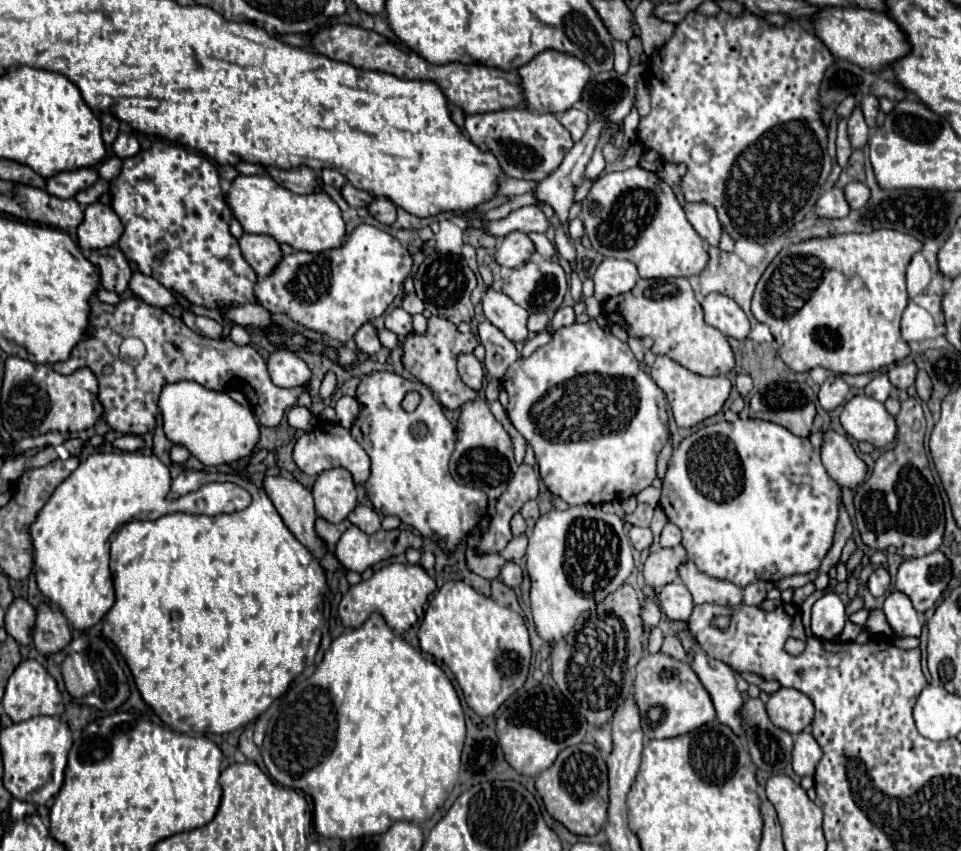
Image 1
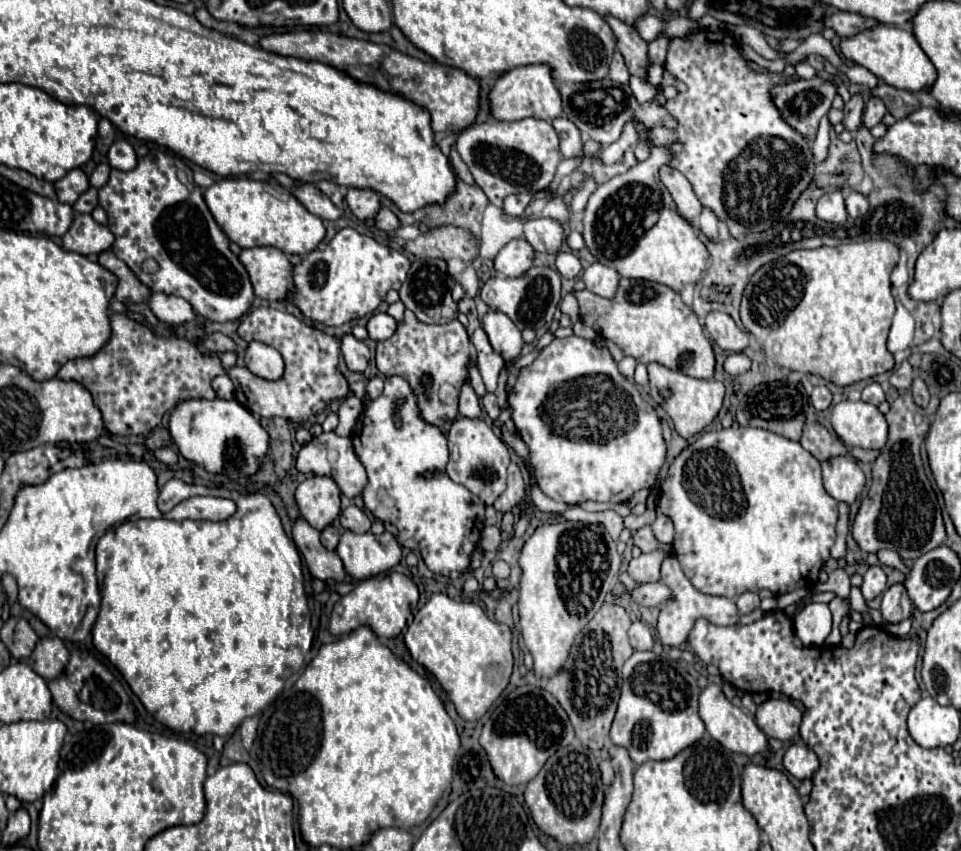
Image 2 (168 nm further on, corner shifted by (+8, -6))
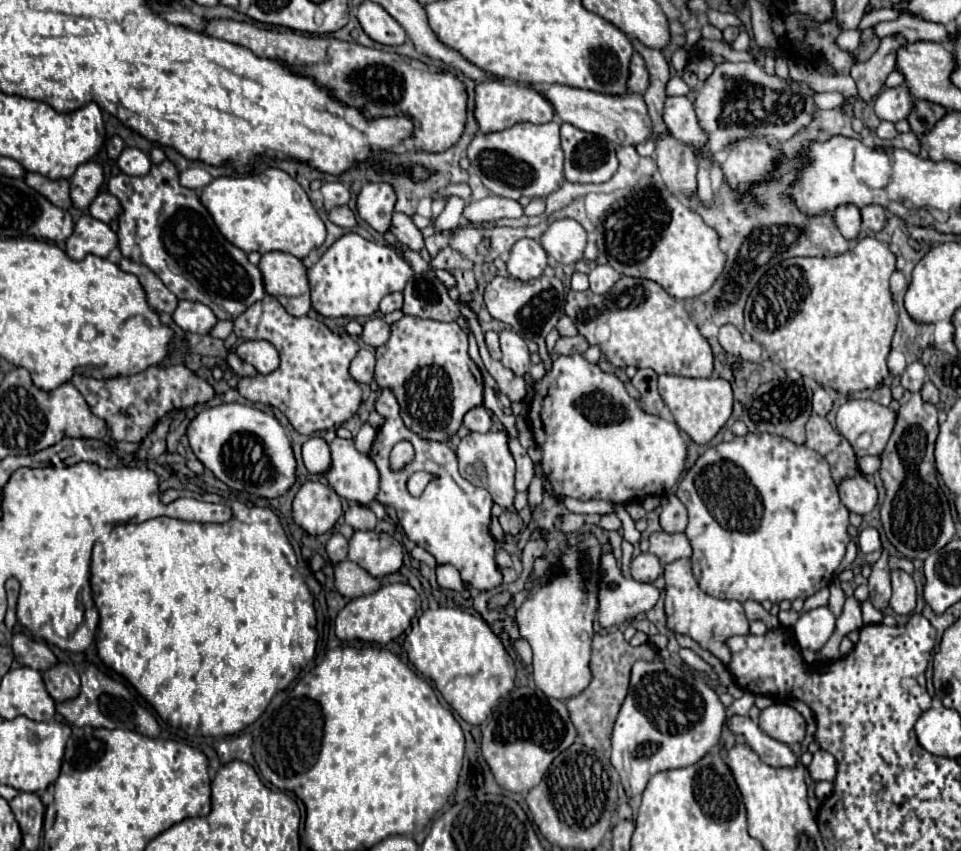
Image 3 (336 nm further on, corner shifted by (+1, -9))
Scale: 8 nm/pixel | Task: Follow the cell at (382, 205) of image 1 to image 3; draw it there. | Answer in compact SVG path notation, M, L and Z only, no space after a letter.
M394 213L392 217L392 227L390 227L392 235L408 249L412 251L422 251L424 249L424 237L422 231L412 223L410 217L406 217L404 213Z

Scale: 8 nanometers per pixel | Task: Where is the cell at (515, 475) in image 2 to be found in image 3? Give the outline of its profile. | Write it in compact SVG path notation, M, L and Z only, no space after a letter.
M508 439L508 449L516 461L516 491L526 491L532 477L534 477L534 463L528 457L526 449L518 443L518 439Z

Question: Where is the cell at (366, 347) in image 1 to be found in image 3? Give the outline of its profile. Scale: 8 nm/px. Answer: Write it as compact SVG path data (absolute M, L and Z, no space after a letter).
M362 347L350 363L352 379L356 379L358 383L370 383L372 377L374 377L374 363L376 363L374 361L374 351Z

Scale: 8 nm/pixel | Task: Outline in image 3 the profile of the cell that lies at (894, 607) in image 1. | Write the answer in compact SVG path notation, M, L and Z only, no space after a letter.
M896 569L892 571L892 597L890 597L890 607L898 615L908 615L916 607L916 585L914 579Z

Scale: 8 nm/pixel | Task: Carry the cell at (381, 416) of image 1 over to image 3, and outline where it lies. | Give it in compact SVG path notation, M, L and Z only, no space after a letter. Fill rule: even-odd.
M384 389L380 393L380 399L376 403L376 411L386 417L386 423L380 427L376 441L372 445L370 457L376 463L380 471L380 493L376 501L384 505L394 505L398 513L398 521L414 543L422 545L426 551L430 551L436 559L438 565L454 565L460 571L460 577L464 585L470 585L478 591L492 591L502 585L502 573L494 561L496 553L496 541L490 535L490 507L492 507L492 497L486 489L472 485L466 481L458 469L456 469L456 455L446 443L436 443L436 441L426 441L418 437L416 433L408 431L400 419L398 413L398 401L396 397ZM408 439L416 451L416 457L406 469L402 471L390 471L388 467L388 455L390 449L400 441ZM416 471L428 471L434 475L434 479L426 485L424 493L420 497L412 497L406 489L406 481L412 473Z

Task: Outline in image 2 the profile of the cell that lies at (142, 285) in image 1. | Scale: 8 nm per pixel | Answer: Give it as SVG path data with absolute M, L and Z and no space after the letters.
M153 292L147 298L147 304L153 310L153 314L167 324L185 324L195 318L193 308L183 298L177 298L177 296Z

